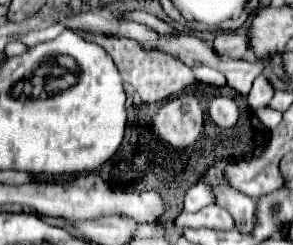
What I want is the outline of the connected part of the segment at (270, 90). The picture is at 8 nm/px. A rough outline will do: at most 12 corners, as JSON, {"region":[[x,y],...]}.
{"region":[[265,75],[255,79],[249,107],[269,105],[275,87]]}

